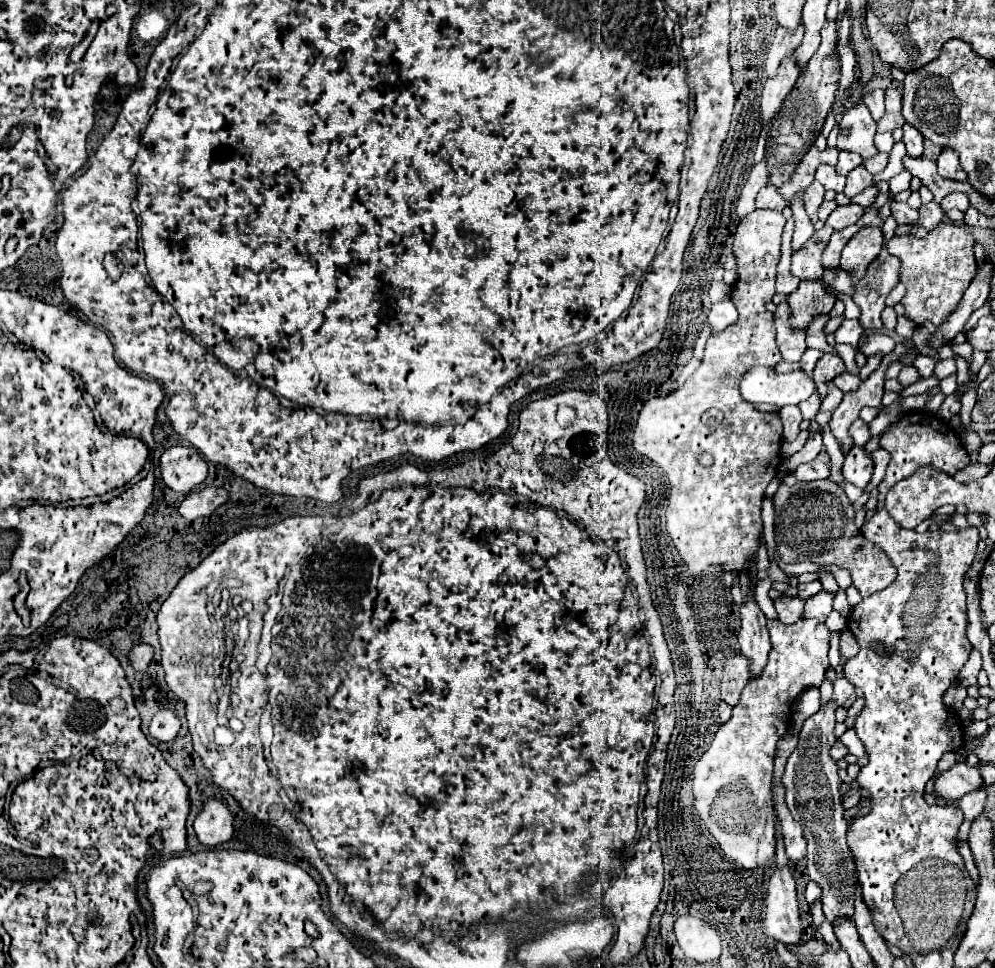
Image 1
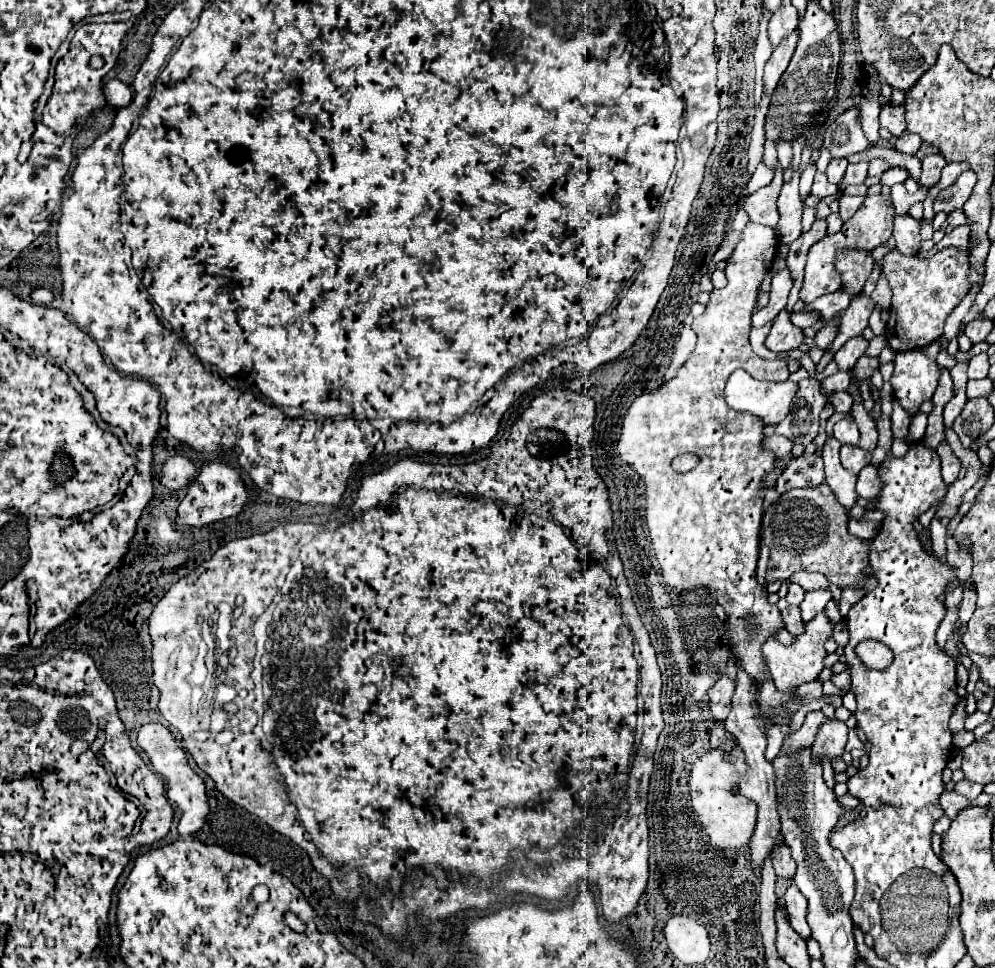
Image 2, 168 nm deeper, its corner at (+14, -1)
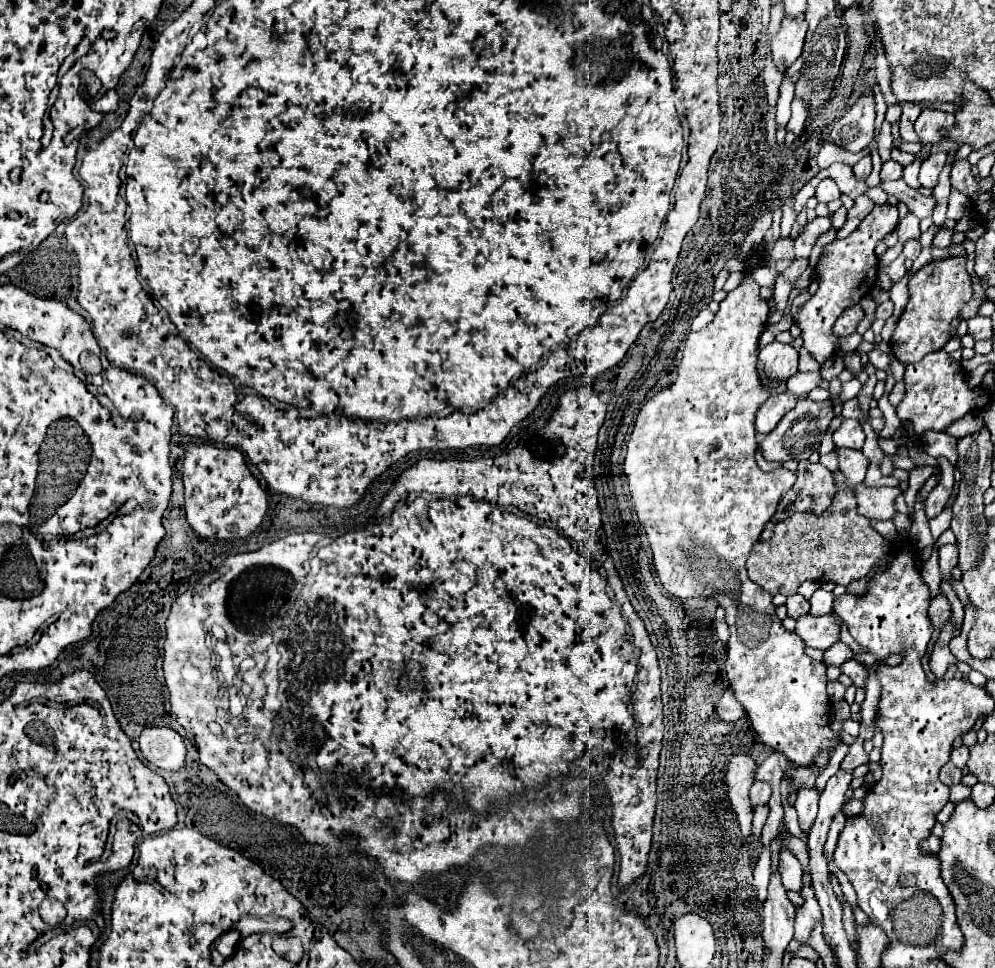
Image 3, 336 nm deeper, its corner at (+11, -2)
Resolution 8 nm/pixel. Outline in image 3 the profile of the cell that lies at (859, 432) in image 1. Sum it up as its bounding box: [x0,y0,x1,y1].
[833,419,865,449]

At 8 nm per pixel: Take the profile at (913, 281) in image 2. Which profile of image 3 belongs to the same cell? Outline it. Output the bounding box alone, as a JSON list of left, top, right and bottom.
[891,257,973,365]

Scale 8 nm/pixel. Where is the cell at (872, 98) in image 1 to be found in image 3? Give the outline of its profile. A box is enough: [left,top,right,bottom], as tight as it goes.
[877,121,893,161]

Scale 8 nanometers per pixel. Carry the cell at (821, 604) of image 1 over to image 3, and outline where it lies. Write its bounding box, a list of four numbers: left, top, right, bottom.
[809,589,835,615]

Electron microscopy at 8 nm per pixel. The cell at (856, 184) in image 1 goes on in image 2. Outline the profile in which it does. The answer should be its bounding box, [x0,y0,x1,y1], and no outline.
[840,162,868,190]

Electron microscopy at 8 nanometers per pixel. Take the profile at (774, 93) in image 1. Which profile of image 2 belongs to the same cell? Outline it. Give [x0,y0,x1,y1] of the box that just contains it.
[764,30,798,94]

